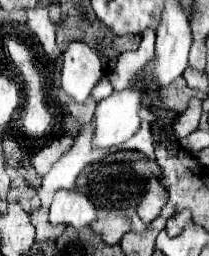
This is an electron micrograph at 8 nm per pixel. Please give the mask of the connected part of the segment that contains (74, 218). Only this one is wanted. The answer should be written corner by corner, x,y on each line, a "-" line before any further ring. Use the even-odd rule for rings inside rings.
59,190
51,202
49,220
53,224
83,228
95,220
95,206
85,194
77,190

